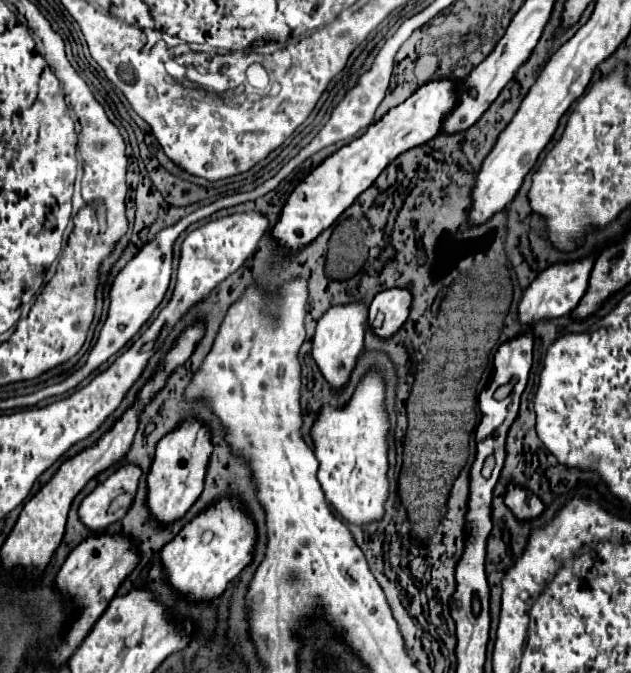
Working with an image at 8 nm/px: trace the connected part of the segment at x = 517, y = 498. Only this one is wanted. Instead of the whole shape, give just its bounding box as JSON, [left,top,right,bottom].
[506,485,544,521]

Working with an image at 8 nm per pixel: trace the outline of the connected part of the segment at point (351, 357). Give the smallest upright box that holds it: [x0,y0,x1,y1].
[312,301,368,387]

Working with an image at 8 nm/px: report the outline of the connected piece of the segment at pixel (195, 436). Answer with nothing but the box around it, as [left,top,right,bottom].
[146,421,212,527]

